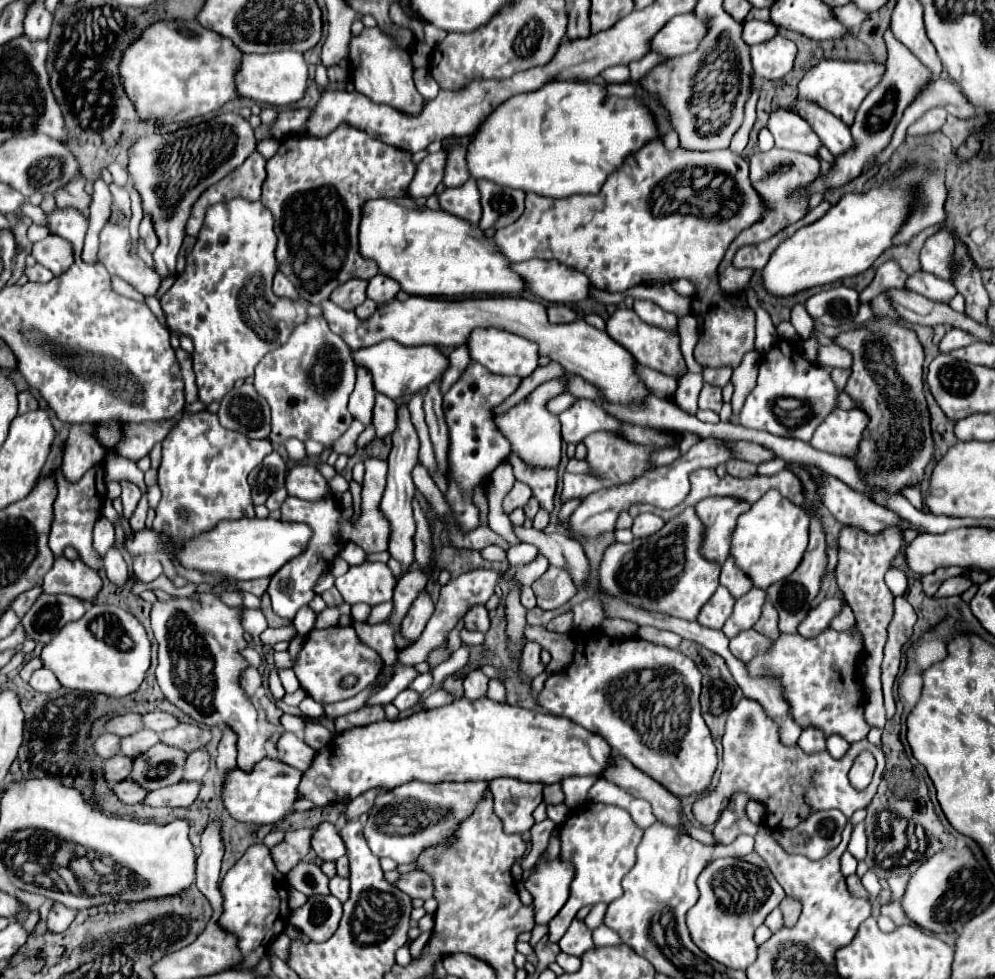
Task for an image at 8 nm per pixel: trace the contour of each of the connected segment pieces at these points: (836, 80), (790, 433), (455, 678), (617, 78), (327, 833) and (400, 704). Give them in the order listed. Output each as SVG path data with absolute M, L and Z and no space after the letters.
M822 59L814 65L800 81L798 81L798 99L810 99L812 103L820 105L822 109L830 111L846 125L854 121L856 109L860 107L862 99L874 89L874 85L882 79L884 65L880 63L854 63L854 61L836 61L836 59Z
M782 339L760 359L758 383L748 395L742 411L730 415L730 423L762 429L778 437L810 441L818 423L822 423L822 419L836 409L838 395L840 389L834 385L830 373L804 359L788 341Z
M448 675L442 681L442 689L452 693L456 699L460 699L462 697L462 675Z
M616 65L616 67L610 67L602 73L602 79L606 83L624 83L624 67L622 65Z
M320 823L314 829L314 839L312 839L312 849L322 861L336 861L338 857L346 855L344 841L340 837L340 831L334 823Z
M408 689L400 691L400 693L394 697L394 705L396 705L400 711L414 707L418 701L420 701L420 695L418 695L416 691L408 691Z

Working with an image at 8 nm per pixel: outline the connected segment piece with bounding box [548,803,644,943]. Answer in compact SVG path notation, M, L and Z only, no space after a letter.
M586 803L578 807L560 825L560 839L562 839L560 857L564 861L574 863L576 877L570 887L570 899L560 909L560 913L548 923L550 941L558 943L562 939L562 935L566 933L572 919L582 907L594 903L612 903L622 895L620 881L636 863L636 847L642 839L642 833L644 831L632 821L626 809L606 803Z

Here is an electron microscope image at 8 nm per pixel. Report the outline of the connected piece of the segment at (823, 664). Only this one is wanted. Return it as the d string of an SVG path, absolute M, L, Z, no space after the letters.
M854 625L854 631L834 631L832 627L816 635L814 639L804 639L798 633L782 633L762 655L754 655L752 661L746 663L746 669L752 677L772 677L780 683L782 697L788 701L792 719L802 727L816 727L828 735L840 735L848 743L856 743L866 739L870 727L864 721L864 695L862 695L862 681L858 677L858 665L864 655L864 637Z

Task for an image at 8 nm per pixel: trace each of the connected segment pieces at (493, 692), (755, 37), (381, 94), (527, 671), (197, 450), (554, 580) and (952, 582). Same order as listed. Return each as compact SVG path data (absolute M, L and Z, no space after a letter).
M490 681L490 689L488 689L488 697L490 699L496 699L496 701L500 701L500 703L506 703L506 689L502 687L502 683L498 683L498 681Z
M758 19L744 23L742 37L748 45L770 41L774 35L778 35L778 27L774 23L764 23L764 21L758 21Z
M364 29L360 35L352 35L348 43L350 51L350 67L352 67L352 83L358 93L370 97L374 103L390 105L402 113L420 113L426 103L422 95L416 91L412 81L412 59L410 51L400 49L388 35L380 33L380 29Z
M530 641L524 651L522 651L522 663L520 663L520 669L522 669L522 675L524 677L536 677L538 673L544 671L544 665L540 661L540 651L542 647L534 641Z
M184 411L162 441L162 465L158 469L162 499L156 507L154 529L174 535L176 541L184 541L214 529L224 519L254 517L246 477L268 453L272 453L268 439L246 439L240 433L228 431L210 411Z
M550 567L542 575L542 579L532 583L532 591L536 595L538 607L544 611L552 611L552 609L560 609L576 595L576 585L572 583L568 571Z
M960 575L960 577L952 577L952 579L946 579L942 585L940 585L940 589L938 589L938 593L936 593L936 597L950 597L950 595L962 595L966 589L970 589L974 585L974 581L970 579L970 577L966 577L966 575Z

